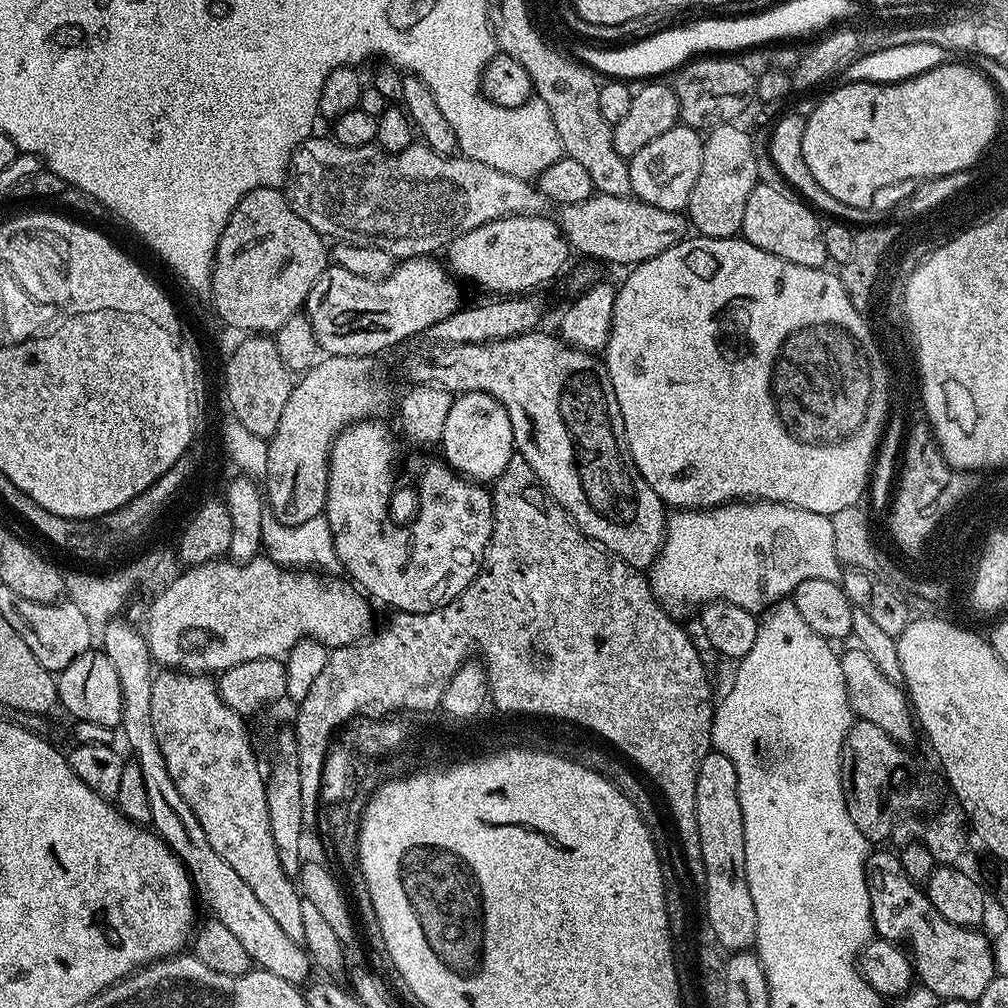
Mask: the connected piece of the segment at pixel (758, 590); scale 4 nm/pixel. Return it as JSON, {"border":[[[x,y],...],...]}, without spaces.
{"border":[[[750,500],[747,502],[729,502],[719,504],[717,508],[697,508],[695,510],[676,510],[667,517],[664,526],[664,544],[660,548],[660,553],[656,555],[656,561],[652,563],[650,571],[647,573],[648,583],[652,585],[652,592],[656,599],[665,606],[672,604],[696,604],[703,606],[710,604],[714,600],[725,600],[734,606],[742,606],[742,610],[750,610],[757,614],[763,613],[772,607],[779,600],[791,597],[797,586],[806,582],[809,578],[826,578],[827,580],[839,581],[842,565],[834,550],[834,526],[830,516],[814,514],[814,510],[802,510],[789,504],[779,504],[773,500]]]}

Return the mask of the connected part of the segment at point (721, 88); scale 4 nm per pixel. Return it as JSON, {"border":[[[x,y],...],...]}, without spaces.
{"border":[[[712,54],[703,58],[696,58],[692,61],[689,61],[675,73],[675,76],[677,76],[675,80],[672,81],[672,87],[676,92],[677,98],[679,98],[680,120],[684,124],[689,125],[691,128],[695,128],[697,130],[711,130],[715,128],[717,124],[731,124],[733,122],[739,121],[741,119],[739,116],[742,115],[743,112],[751,106],[751,104],[754,104],[754,101],[756,100],[756,76],[754,75],[754,72],[751,72],[751,70],[747,68],[746,65],[739,64],[738,61],[732,59],[736,58],[725,58],[720,54]]]}

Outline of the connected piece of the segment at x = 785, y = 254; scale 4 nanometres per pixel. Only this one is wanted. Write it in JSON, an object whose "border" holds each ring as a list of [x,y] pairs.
{"border":[[[757,183],[756,188],[750,190],[750,199],[746,201],[742,236],[754,246],[758,246],[758,250],[778,254],[778,258],[786,258],[786,262],[824,268],[829,263],[829,258],[826,254],[824,224],[819,218],[821,219],[803,199],[778,194],[772,187]]]}

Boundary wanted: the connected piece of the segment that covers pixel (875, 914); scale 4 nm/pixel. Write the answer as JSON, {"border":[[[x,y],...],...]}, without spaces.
{"border":[[[873,851],[868,858],[868,893],[870,894],[870,914],[875,935],[882,940],[905,942],[910,949],[912,966],[919,983],[929,988],[934,994],[945,1000],[971,1000],[973,1002],[982,998],[986,986],[998,975],[995,966],[993,941],[980,933],[979,927],[963,928],[954,926],[954,922],[946,922],[938,910],[928,901],[927,895],[902,870],[899,855],[893,852]]]}

